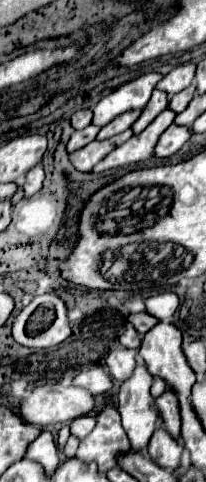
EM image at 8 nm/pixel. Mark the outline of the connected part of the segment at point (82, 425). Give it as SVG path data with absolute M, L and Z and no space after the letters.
M93 415L73 419L73 421L71 421L71 435L81 441L81 439L87 437L87 433L93 431L93 427L95 427L95 417L93 417Z

